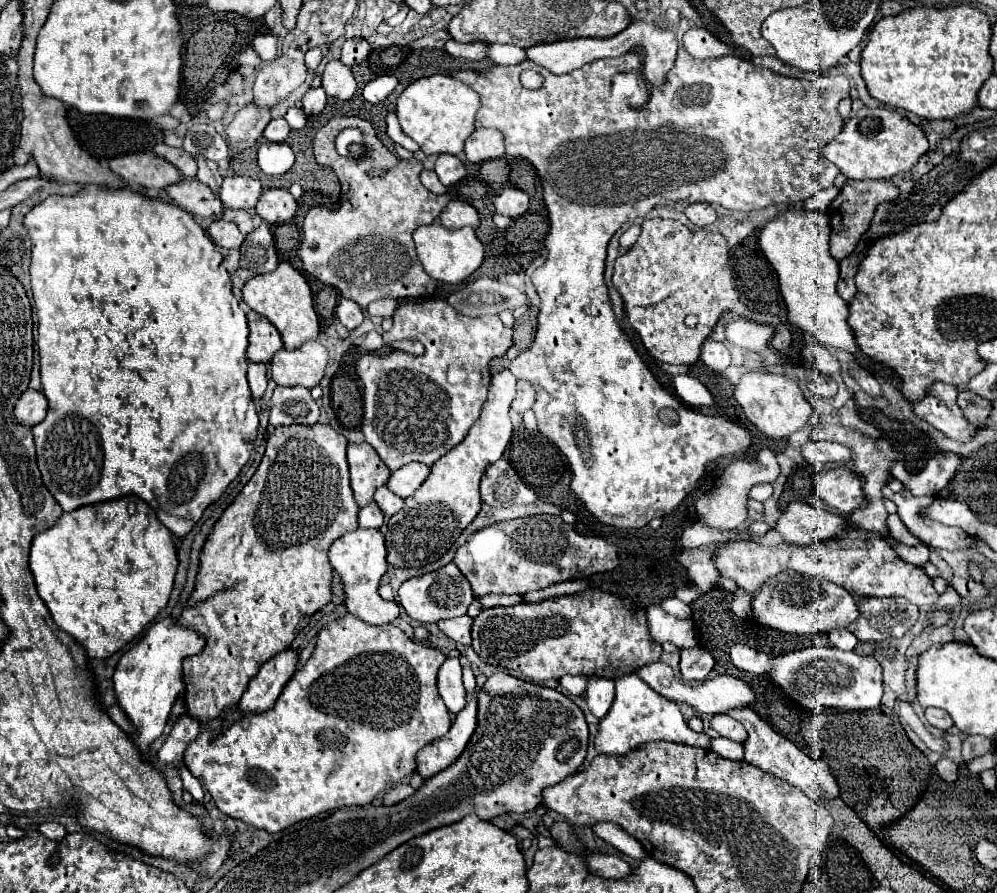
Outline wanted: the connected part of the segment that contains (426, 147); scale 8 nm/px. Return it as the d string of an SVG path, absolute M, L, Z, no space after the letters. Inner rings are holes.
M437 74L415 80L409 84L397 100L397 118L403 132L413 138L425 154L459 154L465 140L475 130L475 116L481 108L477 92L469 90L459 80Z

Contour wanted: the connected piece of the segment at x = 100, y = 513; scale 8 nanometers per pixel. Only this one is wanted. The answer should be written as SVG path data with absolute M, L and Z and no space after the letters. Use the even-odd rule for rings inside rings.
M131 494L63 512L51 528L33 538L29 562L39 596L53 614L55 624L71 634L91 658L111 656L153 622L169 602L179 564L173 534L157 520L145 500Z

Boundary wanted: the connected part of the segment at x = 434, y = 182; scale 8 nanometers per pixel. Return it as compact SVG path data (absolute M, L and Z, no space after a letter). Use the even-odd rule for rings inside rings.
M423 170L421 172L421 182L427 190L431 190L433 194L445 194L447 188L437 180L437 174L433 170Z

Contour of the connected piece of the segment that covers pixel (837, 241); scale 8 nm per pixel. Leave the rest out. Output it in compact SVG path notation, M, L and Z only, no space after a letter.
M847 180L847 184L839 192L839 196L829 206L831 228L833 228L833 232L831 232L831 254L837 260L843 260L843 258L851 256L857 250L861 236L869 230L869 224L873 220L873 214L875 214L877 206L885 200L895 200L897 196L899 196L897 186L893 186L887 180L865 180L865 182Z

